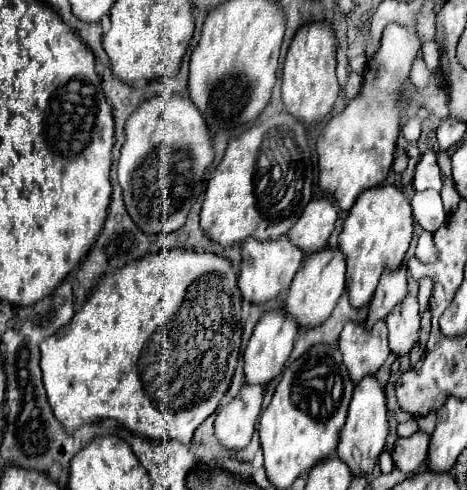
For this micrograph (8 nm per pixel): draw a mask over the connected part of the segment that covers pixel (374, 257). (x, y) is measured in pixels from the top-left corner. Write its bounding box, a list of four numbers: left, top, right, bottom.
[339,186,413,308]

